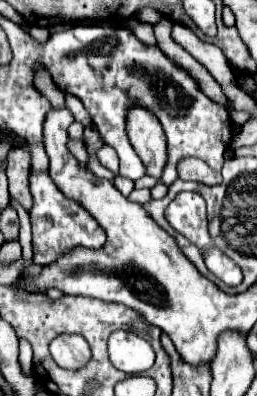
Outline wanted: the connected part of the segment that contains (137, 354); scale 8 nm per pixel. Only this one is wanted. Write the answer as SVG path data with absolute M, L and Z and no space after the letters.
M131 331L112 333L108 340L110 362L126 374L142 374L154 364L152 346Z

